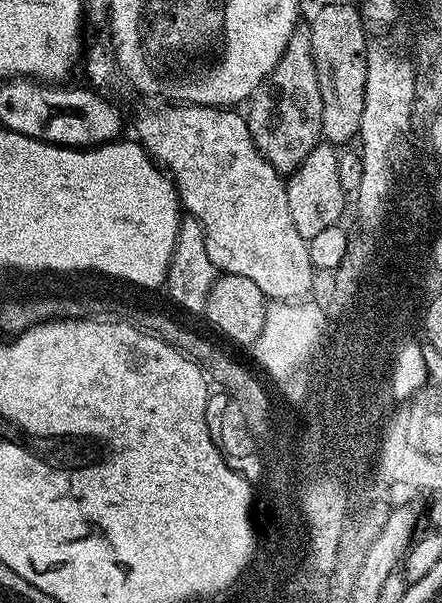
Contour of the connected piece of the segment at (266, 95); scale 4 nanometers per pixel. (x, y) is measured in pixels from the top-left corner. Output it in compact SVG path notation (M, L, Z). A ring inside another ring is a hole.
M299 25L291 33L291 41L287 41L287 49L275 61L275 69L263 77L263 81L253 90L248 100L247 118L251 141L255 141L255 149L269 162L276 171L291 173L322 142L321 133L321 98L319 97L319 83L315 77L315 61L311 57L311 33L308 26Z

